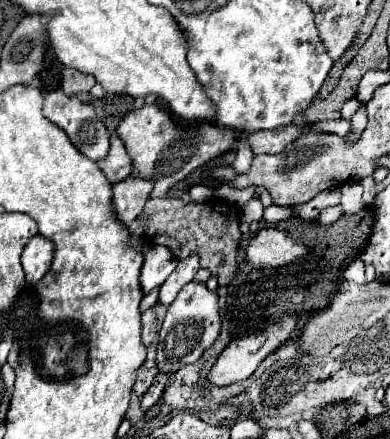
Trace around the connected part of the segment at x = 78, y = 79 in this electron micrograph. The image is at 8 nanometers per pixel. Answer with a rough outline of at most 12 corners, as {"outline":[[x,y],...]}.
{"outline":[[62,70],[62,92],[68,96],[90,92],[90,74]]}

